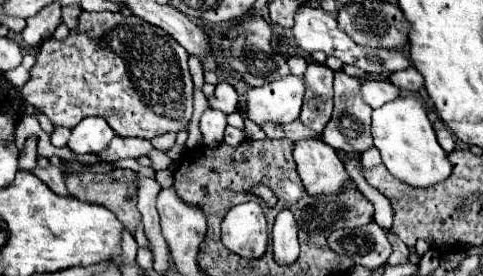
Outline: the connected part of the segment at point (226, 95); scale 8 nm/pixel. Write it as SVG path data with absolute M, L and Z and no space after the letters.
M217 83L217 89L213 97L209 97L209 105L213 109L219 109L223 113L235 113L237 111L237 93L229 83Z

